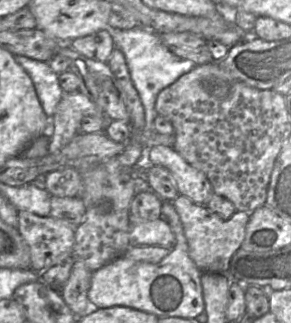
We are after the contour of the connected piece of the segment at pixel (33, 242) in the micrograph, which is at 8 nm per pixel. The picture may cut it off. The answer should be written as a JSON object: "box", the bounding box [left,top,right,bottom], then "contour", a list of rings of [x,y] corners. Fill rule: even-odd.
{"box":[17,211,75,273],"contour":[[[18,211],[17,229],[29,249],[30,270],[42,273],[62,256],[71,254],[75,228],[50,216]]]}

